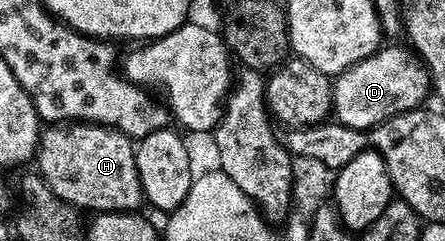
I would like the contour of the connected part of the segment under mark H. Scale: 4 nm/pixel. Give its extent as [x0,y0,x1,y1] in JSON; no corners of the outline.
[36,122,144,212]

